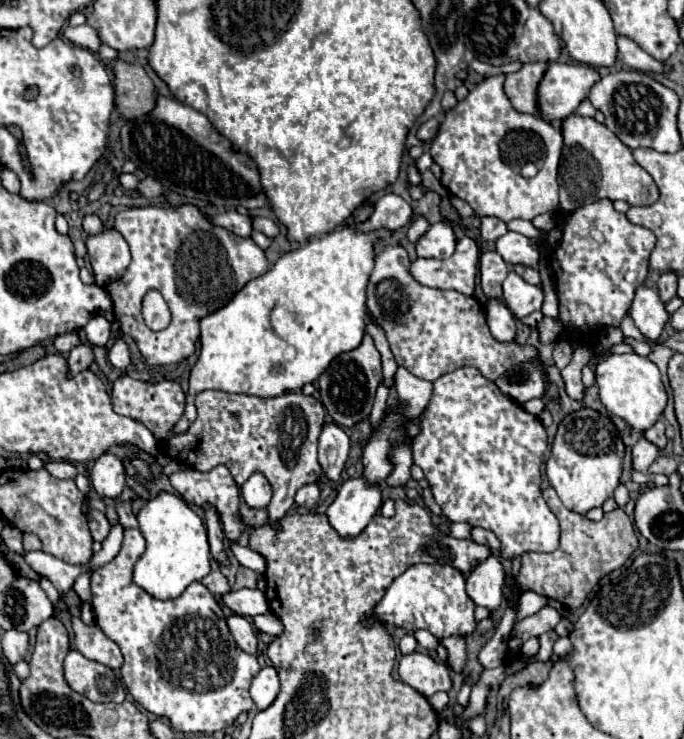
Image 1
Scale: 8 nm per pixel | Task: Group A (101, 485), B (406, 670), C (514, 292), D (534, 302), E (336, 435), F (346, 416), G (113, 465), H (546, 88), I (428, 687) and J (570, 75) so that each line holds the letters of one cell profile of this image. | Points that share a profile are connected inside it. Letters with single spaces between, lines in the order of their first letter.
A G
B I
C D
E
F
H J

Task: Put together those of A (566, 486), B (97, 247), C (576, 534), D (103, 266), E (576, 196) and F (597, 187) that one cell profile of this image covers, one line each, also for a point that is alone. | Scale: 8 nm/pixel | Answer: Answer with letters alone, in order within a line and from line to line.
A
B D
C
E F

